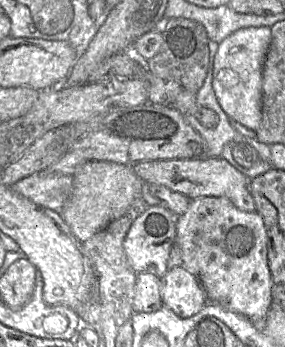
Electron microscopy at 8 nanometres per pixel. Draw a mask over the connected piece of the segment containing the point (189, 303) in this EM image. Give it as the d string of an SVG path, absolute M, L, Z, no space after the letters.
M184 267L168 269L160 280L162 303L177 316L192 317L206 305L201 285Z

